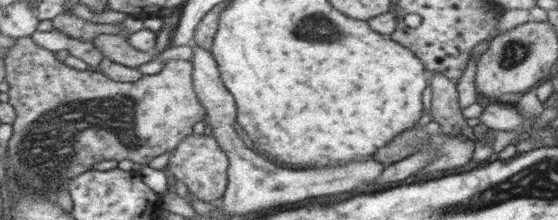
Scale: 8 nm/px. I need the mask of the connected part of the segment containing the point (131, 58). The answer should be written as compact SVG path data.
M102 34L94 38L92 43L112 62L129 66L130 68L142 66L142 64L153 60L147 51L140 51L134 48L127 42L127 37L122 35Z

